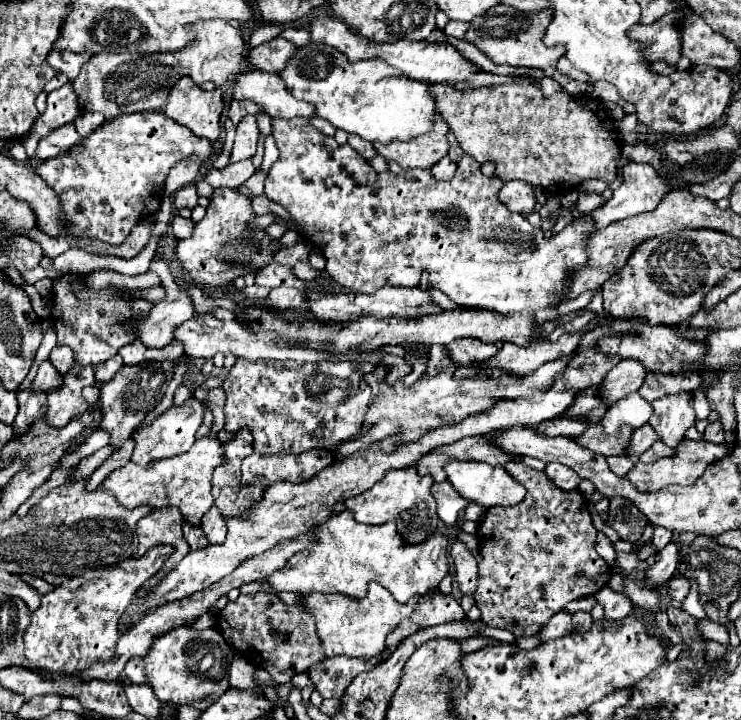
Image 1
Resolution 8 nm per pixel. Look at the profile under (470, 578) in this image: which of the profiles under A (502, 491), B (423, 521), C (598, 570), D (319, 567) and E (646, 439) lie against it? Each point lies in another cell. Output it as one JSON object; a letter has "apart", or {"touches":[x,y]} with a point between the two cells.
{"A":"apart","B":"apart","C":{"touches":[477,580]},"D":{"touches":[449,561]},"E":"apart"}

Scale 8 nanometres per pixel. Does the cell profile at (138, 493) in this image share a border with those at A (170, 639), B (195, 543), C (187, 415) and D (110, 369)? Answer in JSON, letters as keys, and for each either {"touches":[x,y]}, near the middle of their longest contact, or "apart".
{"A":"apart","B":{"touches":[191,525]},"C":{"touches":[163,458]},"D":"apart"}

